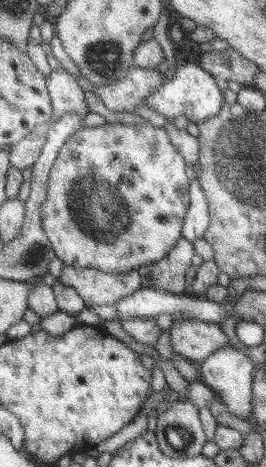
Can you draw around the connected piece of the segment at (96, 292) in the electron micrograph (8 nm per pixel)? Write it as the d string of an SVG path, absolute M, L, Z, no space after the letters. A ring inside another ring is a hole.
M65 266L57 279L73 288L86 306L115 305L142 289L138 269L123 274L106 274L91 268Z

